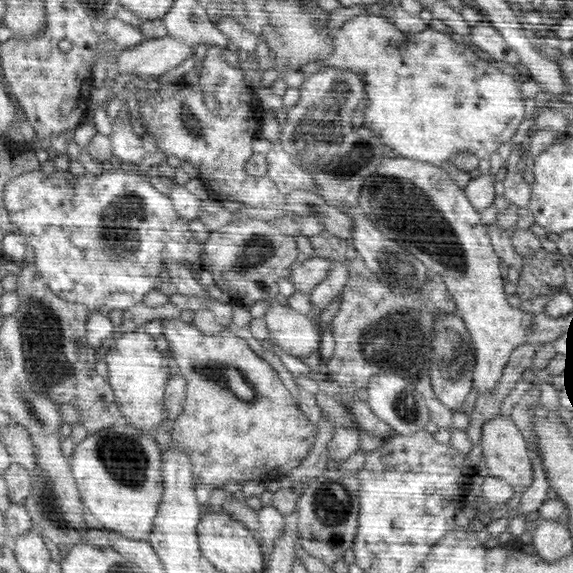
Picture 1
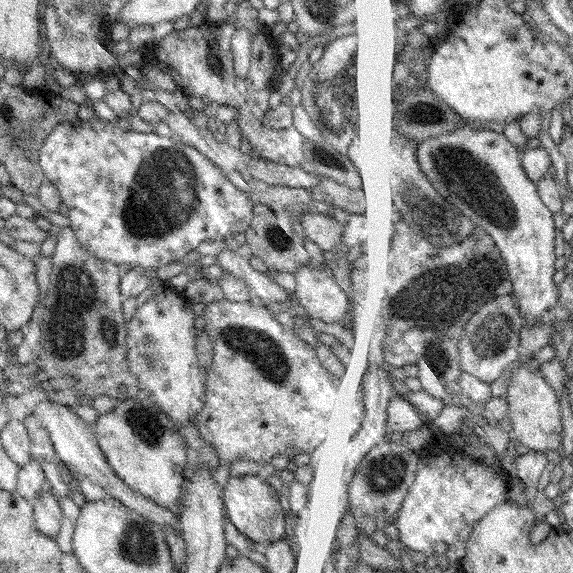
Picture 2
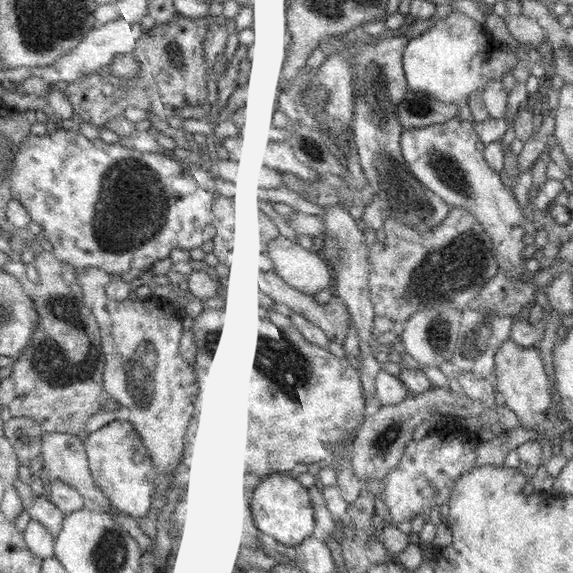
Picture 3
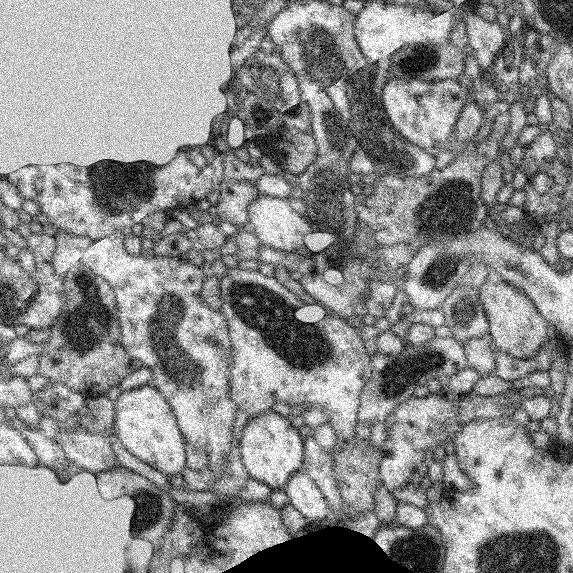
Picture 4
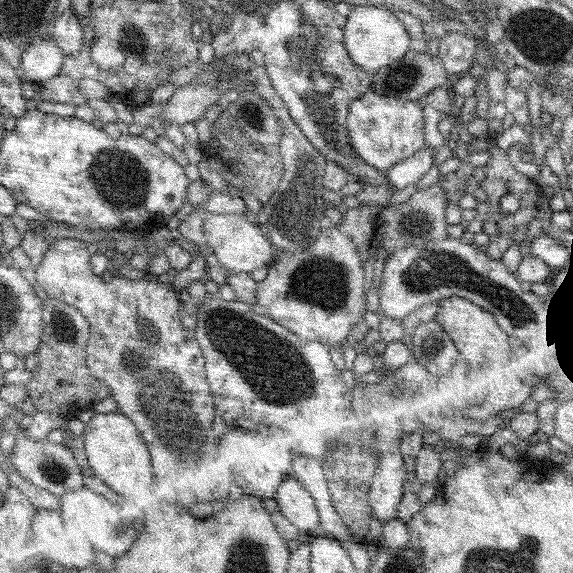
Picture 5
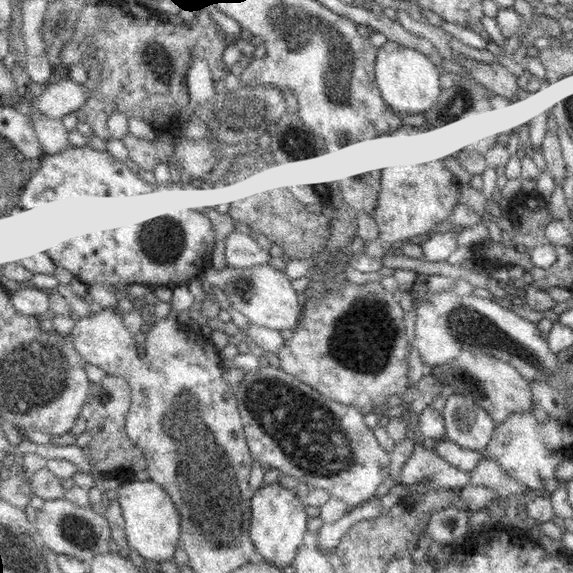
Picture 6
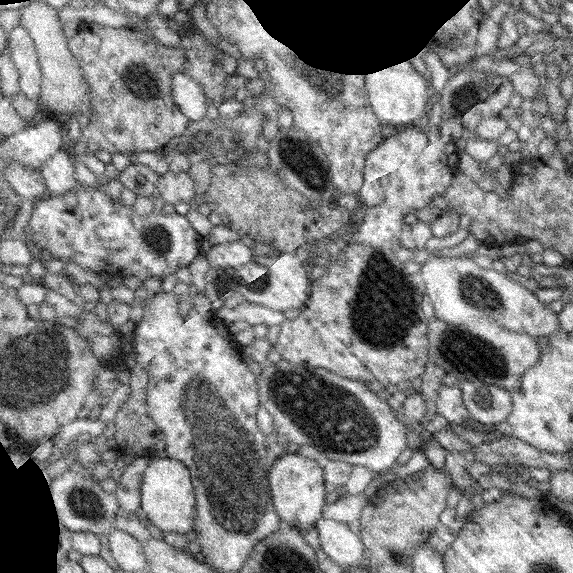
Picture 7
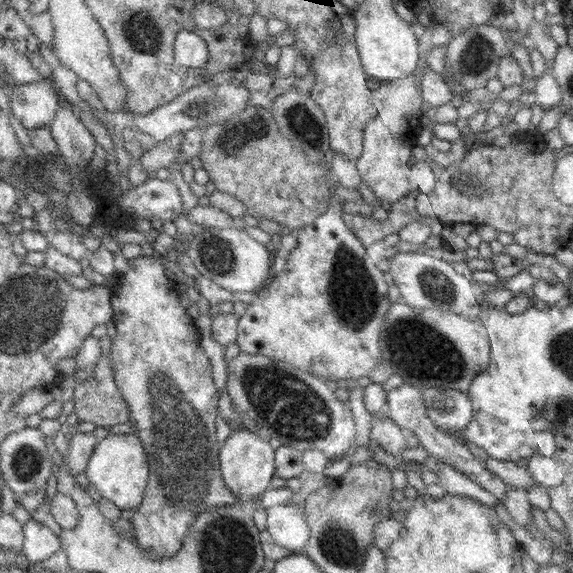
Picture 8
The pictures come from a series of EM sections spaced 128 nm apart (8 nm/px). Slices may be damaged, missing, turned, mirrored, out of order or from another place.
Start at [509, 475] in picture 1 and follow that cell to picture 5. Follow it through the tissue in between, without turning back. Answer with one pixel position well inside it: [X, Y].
[475, 334]

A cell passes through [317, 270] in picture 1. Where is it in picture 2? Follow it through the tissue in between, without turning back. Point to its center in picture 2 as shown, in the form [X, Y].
[325, 233]

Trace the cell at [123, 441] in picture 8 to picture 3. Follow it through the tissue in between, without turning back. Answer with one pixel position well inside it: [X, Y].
[119, 463]

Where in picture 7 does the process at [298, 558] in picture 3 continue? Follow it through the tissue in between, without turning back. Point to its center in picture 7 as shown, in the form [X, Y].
[341, 542]

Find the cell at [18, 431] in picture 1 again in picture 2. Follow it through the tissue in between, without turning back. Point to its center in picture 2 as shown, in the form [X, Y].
[77, 445]

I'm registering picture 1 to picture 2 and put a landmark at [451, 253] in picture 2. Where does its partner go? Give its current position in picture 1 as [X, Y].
[402, 289]

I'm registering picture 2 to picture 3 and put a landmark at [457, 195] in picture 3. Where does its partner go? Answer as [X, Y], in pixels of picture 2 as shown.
[479, 206]

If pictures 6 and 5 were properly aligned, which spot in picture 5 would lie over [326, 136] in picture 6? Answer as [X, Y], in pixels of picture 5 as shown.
[291, 96]

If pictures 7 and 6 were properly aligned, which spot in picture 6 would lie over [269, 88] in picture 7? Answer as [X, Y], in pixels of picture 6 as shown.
[272, 59]

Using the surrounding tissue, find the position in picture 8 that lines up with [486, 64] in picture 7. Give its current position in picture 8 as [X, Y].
[485, 31]

